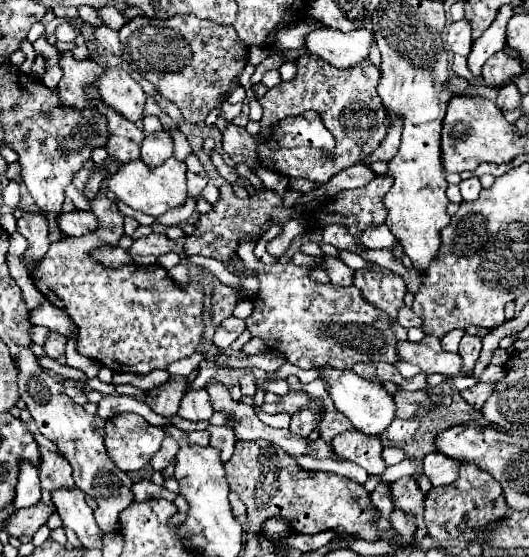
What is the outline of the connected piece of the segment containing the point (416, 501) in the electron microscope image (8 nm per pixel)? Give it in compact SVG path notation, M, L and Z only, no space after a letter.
M399 478L397 482L390 484L390 490L394 498L394 504L401 506L401 510L411 510L417 518L417 540L425 538L425 522L421 522L421 510L423 510L423 492L419 490L415 478Z

